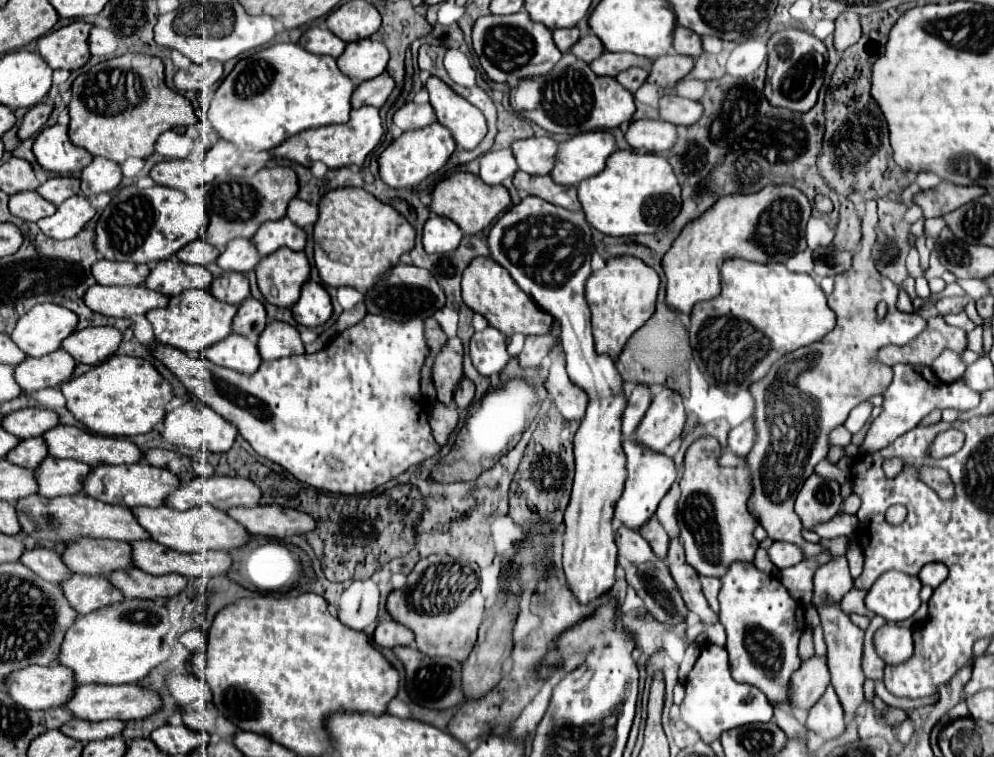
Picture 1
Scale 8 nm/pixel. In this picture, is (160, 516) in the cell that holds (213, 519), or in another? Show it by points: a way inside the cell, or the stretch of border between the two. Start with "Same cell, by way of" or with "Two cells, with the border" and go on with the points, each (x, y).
Same cell, by way of (187, 517)

